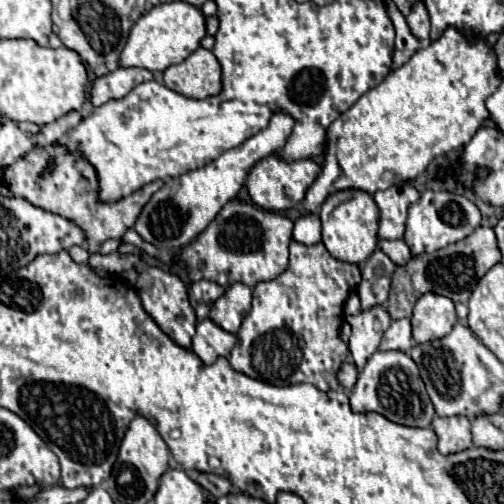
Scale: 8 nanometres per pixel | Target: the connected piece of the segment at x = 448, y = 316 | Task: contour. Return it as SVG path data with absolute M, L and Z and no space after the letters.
M427 292L417 300L411 316L413 338L417 344L437 340L449 334L455 324L457 324L455 304L449 298Z

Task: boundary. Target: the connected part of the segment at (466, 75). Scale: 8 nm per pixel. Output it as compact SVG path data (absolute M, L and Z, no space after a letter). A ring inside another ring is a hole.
M449 26L439 40L419 48L407 64L395 68L379 86L367 90L355 106L351 106L331 124L325 164L317 180L307 190L305 208L315 212L323 200L337 190L357 188L375 194L377 190L385 190L397 182L413 180L429 166L433 158L459 150L471 140L473 132L477 132L477 128L481 128L481 124L489 118L485 100L497 90L499 84L501 76L493 48L487 46L483 38L469 42L461 30Z

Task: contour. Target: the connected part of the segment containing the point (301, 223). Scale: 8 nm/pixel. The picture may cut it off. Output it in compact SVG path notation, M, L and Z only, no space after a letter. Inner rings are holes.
M305 214L295 220L293 238L301 244L317 244L321 242L321 222L317 214Z

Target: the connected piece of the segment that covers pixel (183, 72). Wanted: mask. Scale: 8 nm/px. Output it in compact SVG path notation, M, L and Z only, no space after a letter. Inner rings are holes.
M197 48L181 64L173 64L163 72L165 86L187 98L207 98L221 90L221 66L211 50Z

